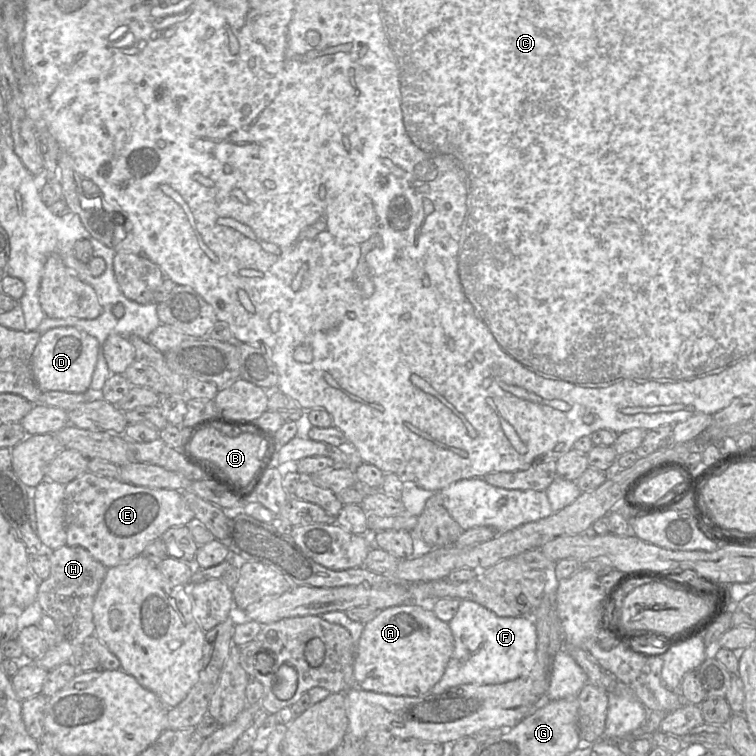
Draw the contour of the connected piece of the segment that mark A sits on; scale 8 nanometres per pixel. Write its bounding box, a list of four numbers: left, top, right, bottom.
[354,604,454,696]

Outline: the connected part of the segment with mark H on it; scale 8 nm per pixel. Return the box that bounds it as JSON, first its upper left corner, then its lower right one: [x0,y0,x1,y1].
[32,546,108,671]

